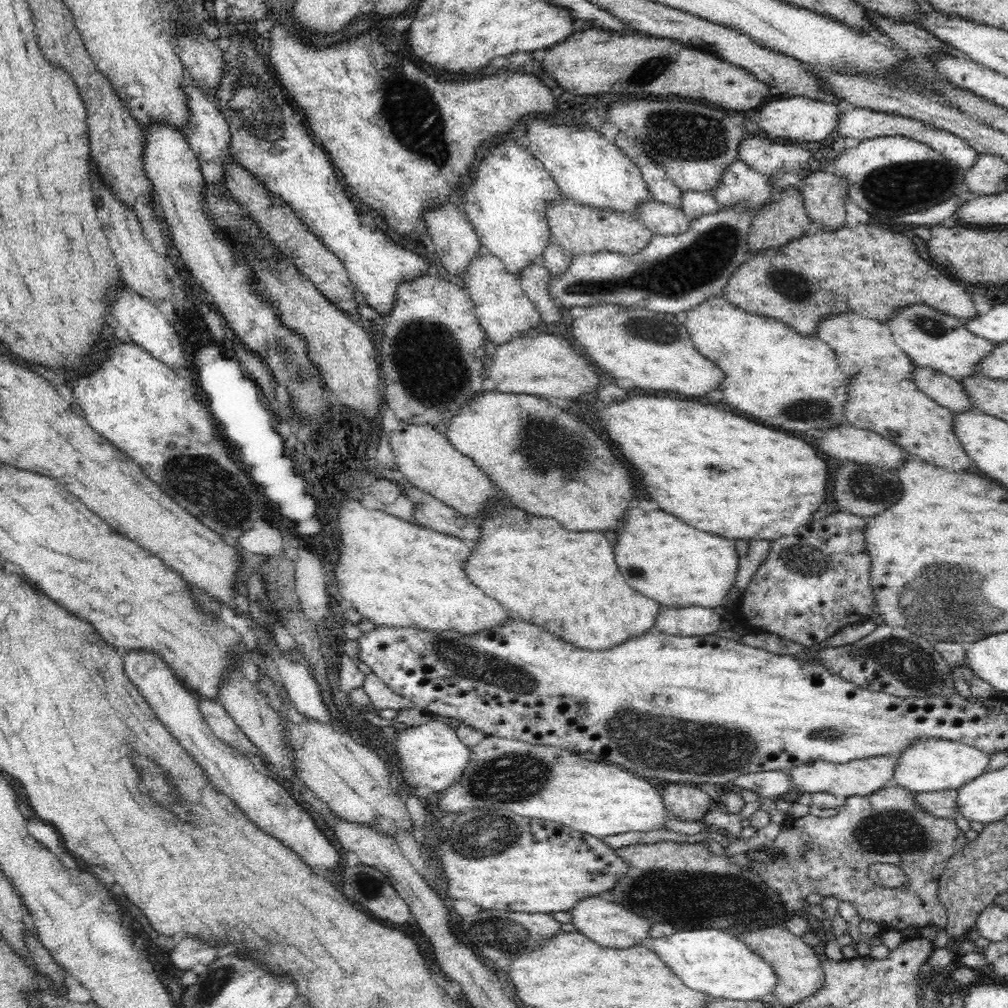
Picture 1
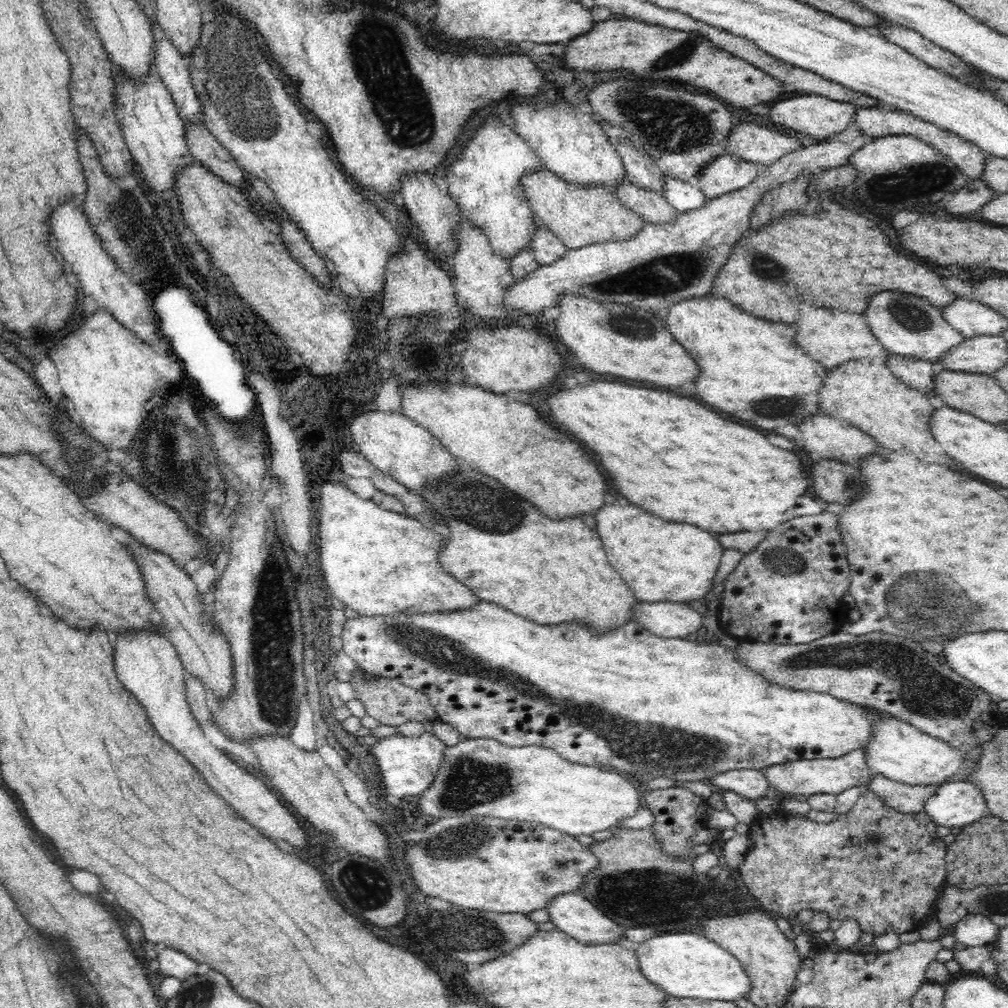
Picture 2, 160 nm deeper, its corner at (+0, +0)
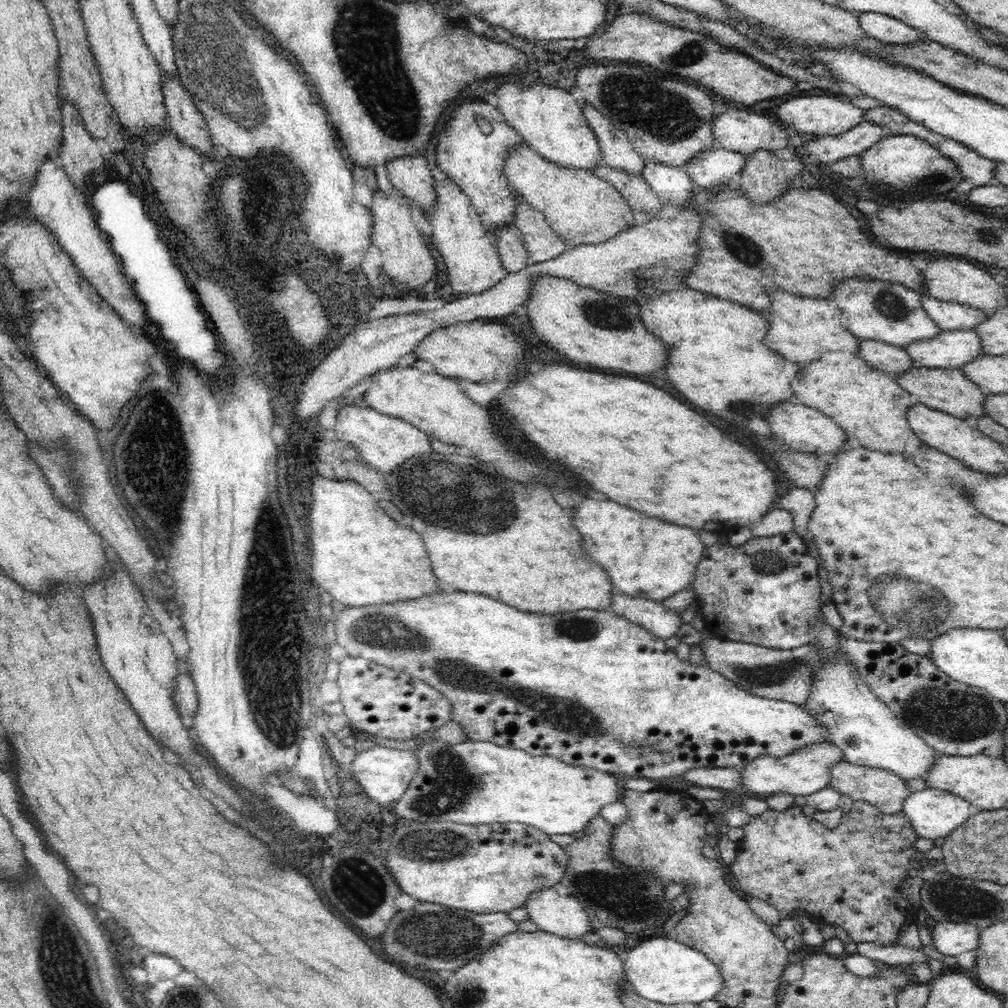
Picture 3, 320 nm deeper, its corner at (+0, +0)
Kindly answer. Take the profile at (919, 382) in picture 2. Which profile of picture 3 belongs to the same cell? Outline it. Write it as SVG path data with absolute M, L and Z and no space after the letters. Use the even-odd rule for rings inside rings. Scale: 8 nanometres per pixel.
M860 339L858 352L868 366L892 375L905 373L910 367L917 366L904 349L878 340Z

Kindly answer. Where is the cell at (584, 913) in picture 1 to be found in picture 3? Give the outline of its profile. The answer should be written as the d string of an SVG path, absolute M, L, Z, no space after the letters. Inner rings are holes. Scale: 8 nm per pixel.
M555 887L538 890L523 902L538 931L576 939L597 927L586 907L573 896L562 896Z

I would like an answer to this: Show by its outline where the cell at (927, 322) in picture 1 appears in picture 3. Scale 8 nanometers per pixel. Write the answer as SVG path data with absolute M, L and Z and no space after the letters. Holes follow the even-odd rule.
M850 278L832 286L830 300L846 317L848 331L860 339L878 340L903 349L910 343L926 342L940 334L928 313L922 307L921 296L915 290L894 282Z

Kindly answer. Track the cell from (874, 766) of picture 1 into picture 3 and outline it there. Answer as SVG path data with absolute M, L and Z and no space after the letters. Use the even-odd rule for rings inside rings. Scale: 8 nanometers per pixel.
M814 743L812 746L800 748L794 751L794 754L786 754L782 758L773 758L772 756L760 756L754 758L752 762L748 762L748 766L744 768L737 768L740 770L740 777L742 777L742 790L752 792L752 794L778 794L788 793L794 796L808 796L814 794L823 788L830 787L830 773L828 769L832 768L838 762L846 762L844 755L840 749L836 749L830 743Z

